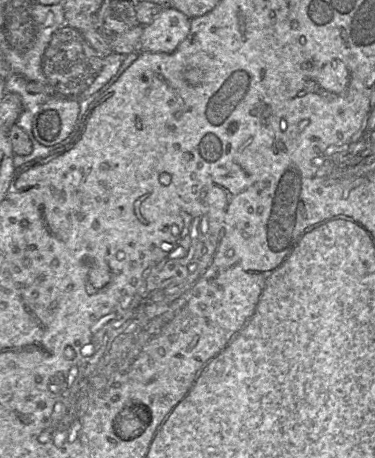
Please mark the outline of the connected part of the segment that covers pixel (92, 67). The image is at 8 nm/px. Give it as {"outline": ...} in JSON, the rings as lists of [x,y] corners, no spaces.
{"outline":[[[68,25],[58,28],[51,36],[42,56],[42,70],[57,96],[79,96],[98,76],[105,56],[101,56],[83,38],[82,32]]]}

